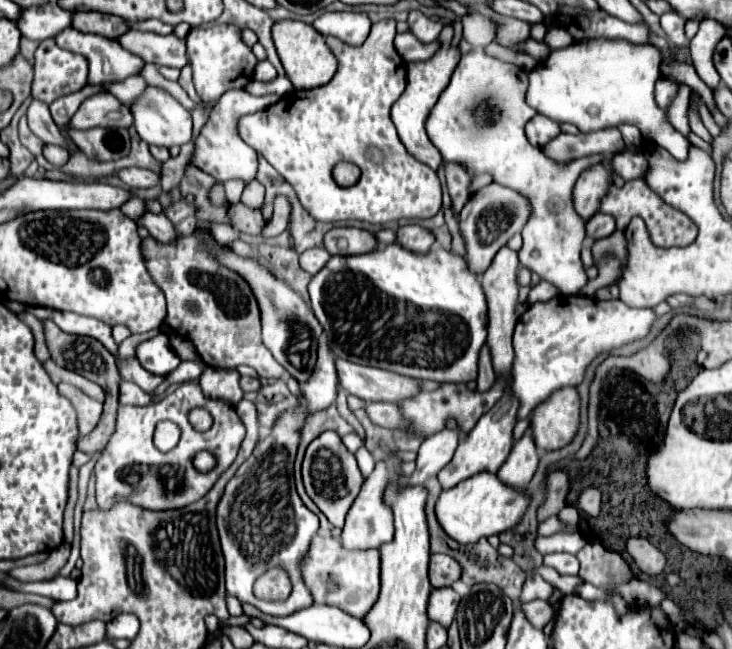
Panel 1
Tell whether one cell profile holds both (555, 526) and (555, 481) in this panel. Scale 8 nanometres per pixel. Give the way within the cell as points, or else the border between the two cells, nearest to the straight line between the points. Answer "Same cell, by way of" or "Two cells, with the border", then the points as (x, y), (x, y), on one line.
Two cells, with the border (539, 521), (544, 521), (546, 520), (546, 518), (557, 516)

